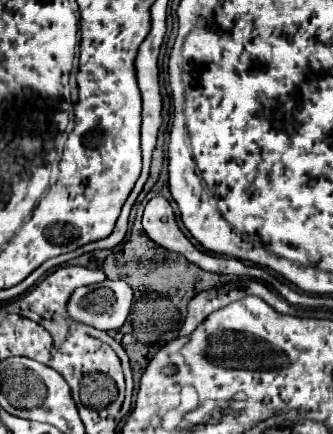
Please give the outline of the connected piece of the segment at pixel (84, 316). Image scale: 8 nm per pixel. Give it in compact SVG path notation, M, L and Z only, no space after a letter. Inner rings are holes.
M104 280L78 288L68 302L68 314L78 322L108 332L126 322L132 298L134 290L124 280Z

